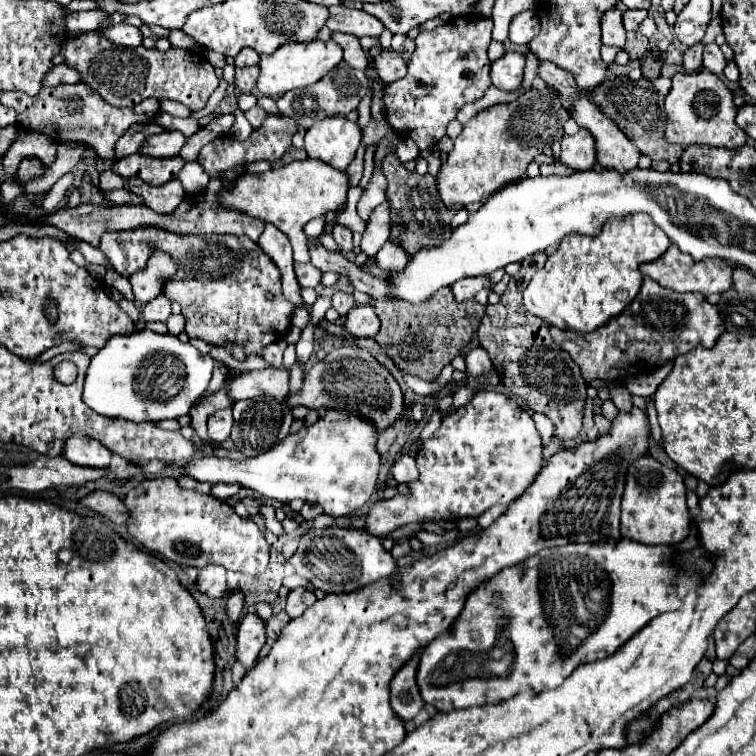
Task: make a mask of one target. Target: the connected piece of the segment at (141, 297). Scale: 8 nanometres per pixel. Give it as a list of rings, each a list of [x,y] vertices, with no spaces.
[[[159,249],[151,251],[151,257],[149,257],[145,269],[141,269],[129,277],[135,299],[139,303],[153,301],[157,295],[163,293],[165,283],[171,277],[175,277],[175,273],[177,273],[177,263],[167,253],[163,253]]]

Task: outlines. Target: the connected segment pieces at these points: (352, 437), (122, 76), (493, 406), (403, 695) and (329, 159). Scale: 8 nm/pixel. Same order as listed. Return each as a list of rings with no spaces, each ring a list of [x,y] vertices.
[[[327,411],[323,419],[319,419],[311,427],[303,427],[295,435],[287,435],[283,443],[277,443],[271,451],[245,459],[245,461],[233,461],[233,459],[219,459],[215,455],[203,457],[203,459],[193,459],[185,475],[197,479],[197,481],[207,481],[207,483],[239,483],[241,487],[253,489],[265,499],[275,499],[279,503],[289,503],[293,499],[303,499],[311,503],[319,503],[323,511],[331,517],[343,517],[365,505],[377,485],[377,475],[379,475],[379,453],[375,451],[379,433],[375,427],[371,427],[367,421],[359,419],[357,415],[347,415],[345,411]]]
[[[87,31],[77,37],[65,39],[65,43],[61,45],[61,55],[65,59],[65,65],[75,67],[75,71],[81,75],[81,83],[89,85],[113,107],[135,107],[143,99],[155,97],[159,101],[179,101],[191,111],[197,111],[207,105],[209,95],[219,85],[215,69],[203,53],[177,47],[171,47],[165,53],[157,49],[145,49],[143,45],[135,49],[117,47],[109,39],[99,35],[99,31]]]
[[[477,391],[471,401],[457,407],[451,415],[447,415],[441,427],[427,439],[417,453],[419,479],[409,483],[411,495],[398,493],[391,499],[381,499],[373,503],[365,517],[367,533],[375,537],[385,537],[393,533],[397,527],[407,523],[425,523],[425,521],[451,521],[463,517],[479,517],[489,507],[503,503],[509,505],[519,499],[525,489],[535,481],[541,471],[543,461],[543,445],[541,437],[535,429],[535,423],[529,413],[525,413],[515,399],[499,393],[499,391]]]
[[[421,653],[411,657],[391,679],[391,707],[401,719],[413,719],[425,705],[417,687],[419,659]]]
[[[331,117],[315,123],[305,133],[305,151],[339,171],[345,171],[355,157],[361,141],[361,129],[347,117]]]

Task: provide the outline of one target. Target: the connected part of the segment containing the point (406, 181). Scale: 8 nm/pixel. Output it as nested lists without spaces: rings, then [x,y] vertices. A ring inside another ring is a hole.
[[[395,153],[385,157],[381,171],[387,177],[385,197],[387,197],[389,215],[391,215],[389,241],[401,245],[409,257],[413,257],[423,247],[435,247],[435,245],[445,243],[445,239],[449,239],[453,233],[451,219],[463,207],[461,205],[455,205],[455,207],[445,205],[439,195],[435,177],[431,177],[429,173],[419,175],[415,171],[407,171]]]

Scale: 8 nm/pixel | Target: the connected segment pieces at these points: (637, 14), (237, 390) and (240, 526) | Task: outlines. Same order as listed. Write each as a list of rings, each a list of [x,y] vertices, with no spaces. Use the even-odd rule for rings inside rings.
[[[625,9],[625,11],[623,11],[623,25],[625,25],[625,31],[627,31],[627,33],[637,31],[639,23],[641,23],[645,17],[647,17],[647,11],[639,11],[639,9],[631,11],[631,9]]]
[[[267,367],[261,371],[245,371],[229,385],[229,397],[235,401],[269,395],[283,401],[289,395],[289,371]]]
[[[173,477],[145,479],[125,497],[131,519],[129,533],[149,551],[165,559],[203,569],[207,565],[223,565],[229,571],[245,575],[261,575],[269,565],[269,545],[251,519],[239,517],[231,505],[203,495],[199,491],[183,489]]]

